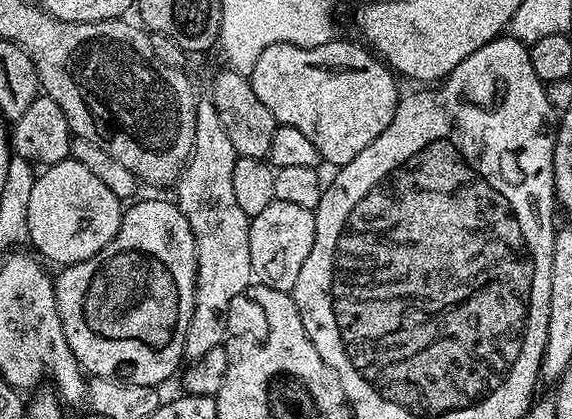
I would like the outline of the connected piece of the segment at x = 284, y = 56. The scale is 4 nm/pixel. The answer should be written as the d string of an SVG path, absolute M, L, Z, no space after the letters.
M333 39L322 47L309 49L290 43L274 43L274 47L266 47L266 51L258 55L258 63L254 63L250 78L254 95L266 103L266 111L274 115L276 122L302 131L302 135L314 143L321 158L329 161L332 167L350 163L358 151L366 151L366 147L390 127L398 100L397 78L392 70L363 44L340 40Z

